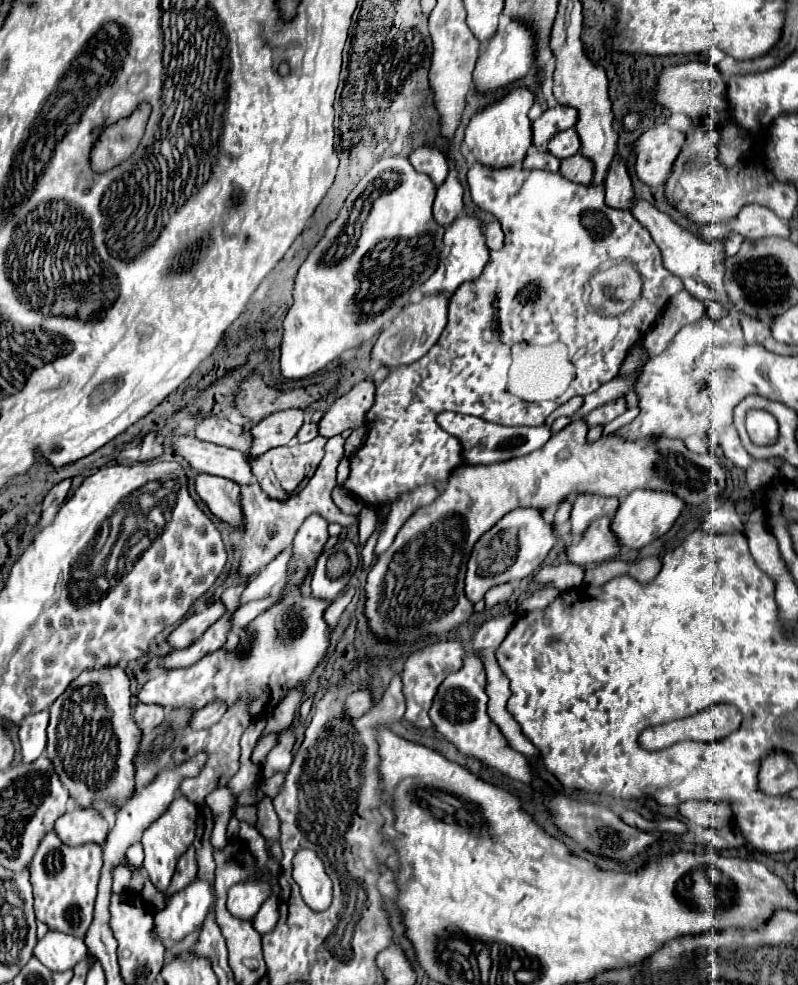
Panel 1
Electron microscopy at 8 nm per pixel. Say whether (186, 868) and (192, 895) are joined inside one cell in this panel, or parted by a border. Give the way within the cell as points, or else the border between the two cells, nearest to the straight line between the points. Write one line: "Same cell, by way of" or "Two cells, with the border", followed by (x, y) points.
Two cells, with the border (166, 901), (173, 894), (190, 886), (197, 877)

